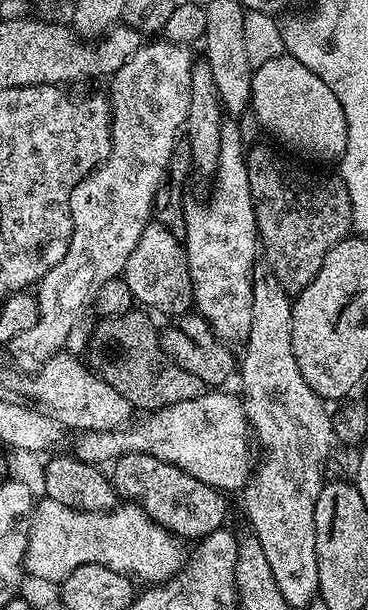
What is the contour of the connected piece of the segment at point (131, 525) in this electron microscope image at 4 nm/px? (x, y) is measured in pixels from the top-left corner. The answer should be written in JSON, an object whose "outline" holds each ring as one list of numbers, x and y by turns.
{"outline":[[41,498,36,501,35,507,28,515,27,519,27,531,29,537,27,538,27,550,25,551,25,570,30,577,34,576,37,580,53,580,53,582,60,582,63,578,67,578,67,574,71,574,71,570,79,570,79,566,107,566,107,570,115,570,119,574,128,576,134,581,140,582,140,580,146,580,146,585,152,586,154,584,163,584,166,580,170,580,172,576,176,576,181,571,183,565,187,560,187,552,183,547,182,541,178,537,174,536,172,532,168,532,163,526,159,526,150,518,145,509,139,504,130,504,128,502,118,503,117,507,111,512,84,512,83,510,71,510,71,506,63,506,63,502,55,502,48,498]]}

